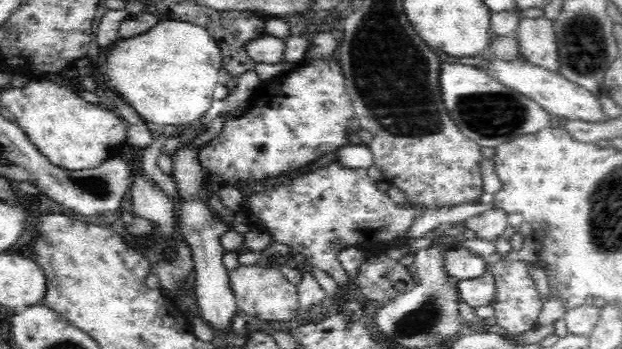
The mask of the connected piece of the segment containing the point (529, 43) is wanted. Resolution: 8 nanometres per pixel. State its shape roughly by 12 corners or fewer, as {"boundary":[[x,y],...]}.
{"boundary":[[523,18],[518,47],[530,64],[560,70],[555,23]]}

